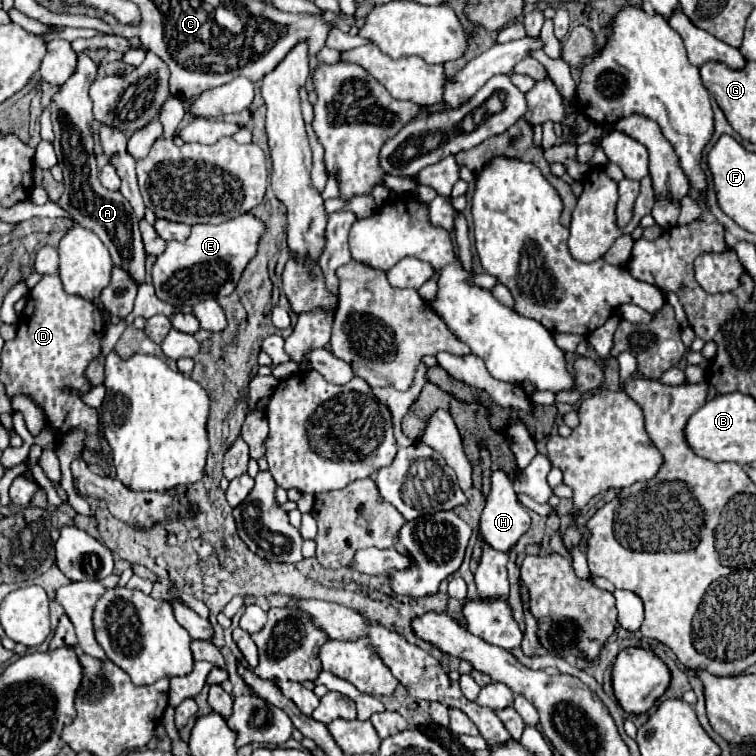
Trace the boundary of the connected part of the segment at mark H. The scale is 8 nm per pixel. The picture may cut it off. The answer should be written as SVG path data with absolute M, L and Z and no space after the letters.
M495 470L491 474L491 492L487 496L487 502L481 512L481 520L479 520L479 530L485 542L491 544L495 550L509 550L529 530L529 526L531 526L529 512L519 502L517 492L513 488L513 480L503 470Z

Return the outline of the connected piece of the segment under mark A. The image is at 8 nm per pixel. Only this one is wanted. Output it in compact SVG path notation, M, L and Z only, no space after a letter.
M81 52L77 56L77 68L75 74L59 88L59 92L53 96L49 110L51 110L51 120L53 120L53 130L55 130L55 152L59 158L59 166L63 168L65 176L65 190L61 198L57 200L57 206L67 210L71 214L71 220L77 226L83 226L87 230L93 230L101 242L109 248L113 264L119 266L121 270L129 272L133 276L133 282L141 286L145 282L145 248L139 232L139 220L133 214L131 204L123 198L121 192L111 192L101 186L99 174L97 174L97 164L95 164L95 154L93 154L93 132L91 132L91 98L89 98L89 86L95 80L97 74L97 64Z

